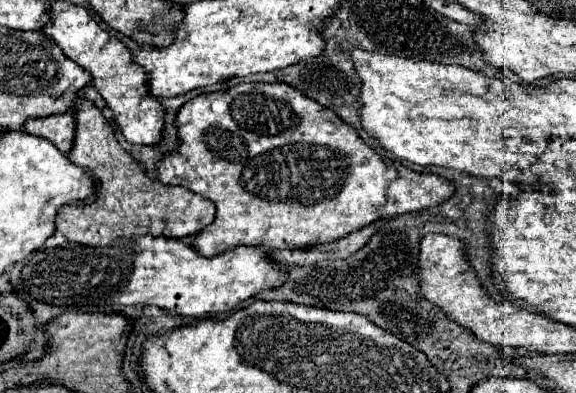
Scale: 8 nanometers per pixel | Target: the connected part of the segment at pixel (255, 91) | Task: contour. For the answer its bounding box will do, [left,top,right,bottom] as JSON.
[157,82,455,258]

